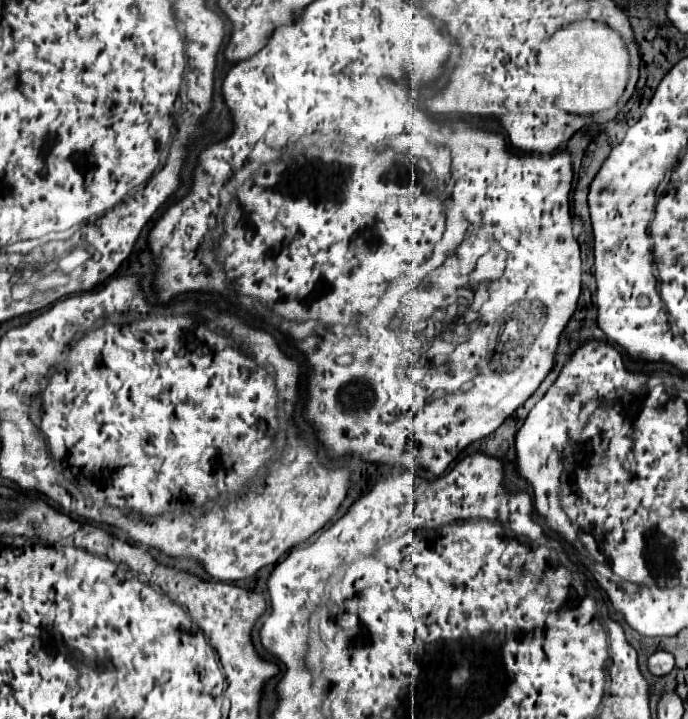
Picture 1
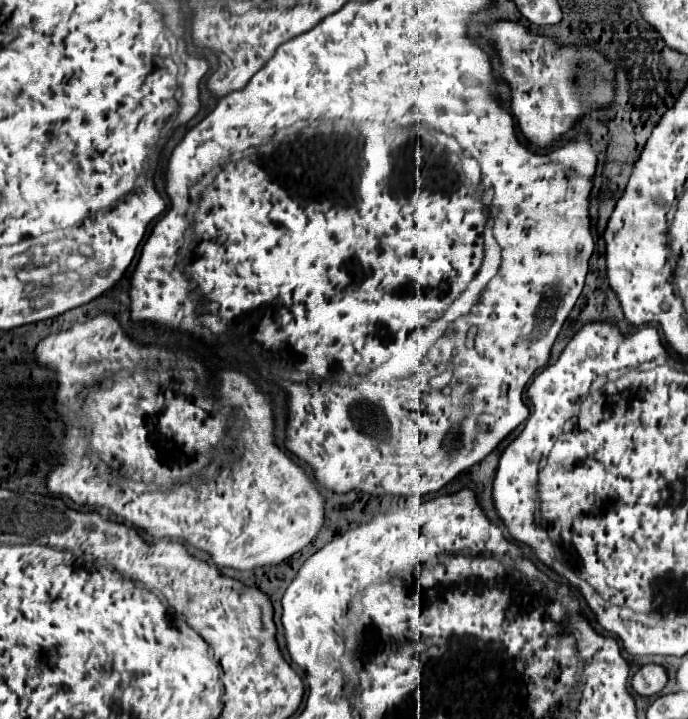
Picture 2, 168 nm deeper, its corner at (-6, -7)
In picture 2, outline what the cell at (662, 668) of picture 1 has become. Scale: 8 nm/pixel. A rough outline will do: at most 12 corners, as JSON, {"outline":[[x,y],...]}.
{"outline":[[644,664],[630,680],[640,696],[656,696],[668,682],[658,664]]}

